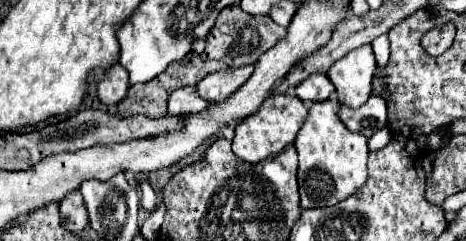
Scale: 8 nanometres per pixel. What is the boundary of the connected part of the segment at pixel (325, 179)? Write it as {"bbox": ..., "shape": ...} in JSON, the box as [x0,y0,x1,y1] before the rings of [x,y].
{"bbox":[293,100,367,208],"shape":[[[323,100],[309,108],[309,116],[299,130],[293,146],[299,156],[299,194],[301,208],[335,206],[357,192],[367,180],[367,138],[353,134],[337,118],[337,100]]]}

